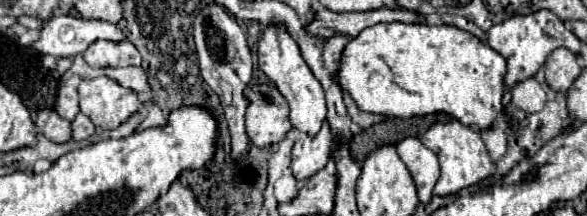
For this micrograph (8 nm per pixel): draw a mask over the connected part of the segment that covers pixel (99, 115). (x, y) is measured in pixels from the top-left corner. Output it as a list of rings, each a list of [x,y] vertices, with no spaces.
[[[109,77],[81,81],[79,105],[81,111],[101,129],[119,127],[129,119],[129,115],[143,107],[135,91],[117,85]]]

